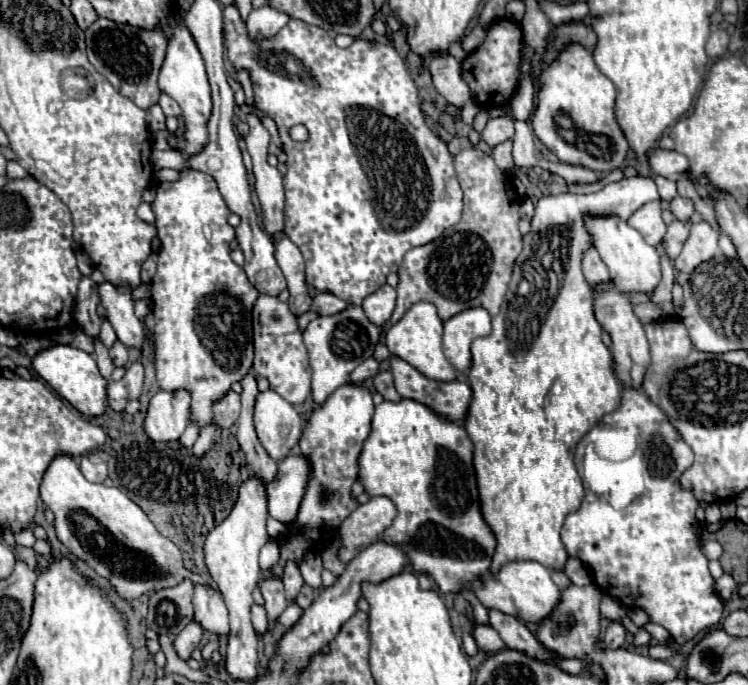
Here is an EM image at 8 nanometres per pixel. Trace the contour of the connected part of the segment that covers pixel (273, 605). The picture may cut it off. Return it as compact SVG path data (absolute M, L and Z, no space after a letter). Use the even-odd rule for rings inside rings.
M264 579L260 583L260 591L264 597L264 609L268 613L268 631L278 623L280 613L288 607L288 601L284 599L284 585L278 579Z

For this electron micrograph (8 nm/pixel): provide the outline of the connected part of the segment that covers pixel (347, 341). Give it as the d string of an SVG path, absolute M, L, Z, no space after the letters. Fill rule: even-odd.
M348 303L348 307L330 317L316 317L304 331L304 345L308 349L310 367L312 367L312 397L320 405L332 395L338 387L348 383L348 375L364 363L380 339L380 327L368 321L360 305Z

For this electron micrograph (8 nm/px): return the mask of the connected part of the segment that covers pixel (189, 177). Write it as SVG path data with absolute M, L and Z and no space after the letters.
M182 169L180 171L180 179L174 183L160 183L158 185L158 193L156 199L152 203L152 211L156 215L156 229L158 229L158 239L160 239L160 253L158 253L158 269L156 275L152 277L152 313L156 319L156 327L154 327L154 343L156 343L156 377L158 383L164 391L176 391L176 389L188 389L192 391L192 419L204 427L204 423L212 421L212 405L216 399L224 397L224 393L230 389L230 385L234 381L240 381L252 367L252 357L254 357L254 349L252 349L252 305L258 297L258 291L254 289L254 285L248 281L248 277L244 275L244 269L238 267L232 257L230 257L230 243L234 241L234 229L228 225L228 207L224 203L224 199L218 193L216 181L200 171L194 169Z

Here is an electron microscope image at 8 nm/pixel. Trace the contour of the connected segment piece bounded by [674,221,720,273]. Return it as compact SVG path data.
M700 221L692 225L690 237L684 243L682 253L676 257L674 267L684 273L692 273L700 263L712 259L718 253L718 237L720 233L712 229L708 221Z

